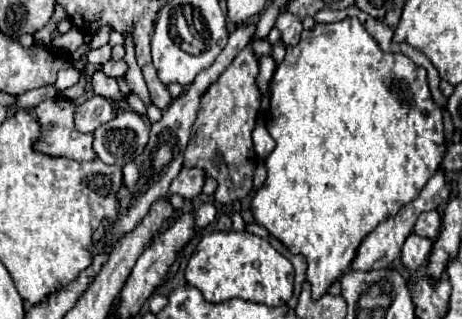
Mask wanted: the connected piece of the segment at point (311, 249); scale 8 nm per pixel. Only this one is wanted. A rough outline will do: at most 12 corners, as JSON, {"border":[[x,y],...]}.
{"border":[[359,19],[271,83],[251,213],[313,301],[437,173],[427,73]]}

